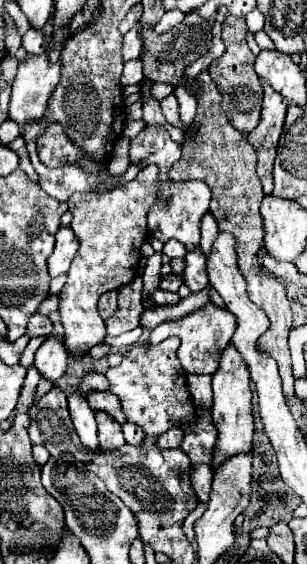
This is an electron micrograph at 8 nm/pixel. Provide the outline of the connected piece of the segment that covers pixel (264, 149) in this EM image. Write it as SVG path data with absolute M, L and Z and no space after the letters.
M268 82L264 84L264 104L262 104L262 118L254 132L248 134L248 142L254 146L258 154L258 178L262 180L262 188L266 194L272 192L272 164L276 158L278 138L282 134L284 118L288 102L272 90Z

